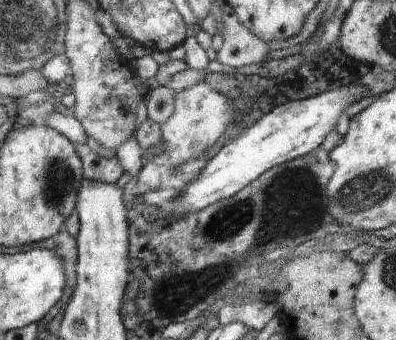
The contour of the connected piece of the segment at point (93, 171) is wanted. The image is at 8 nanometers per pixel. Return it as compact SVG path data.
M74 143L76 152L83 162L83 178L91 181L115 184L124 174L124 167L118 157L102 157L88 147L86 143Z

